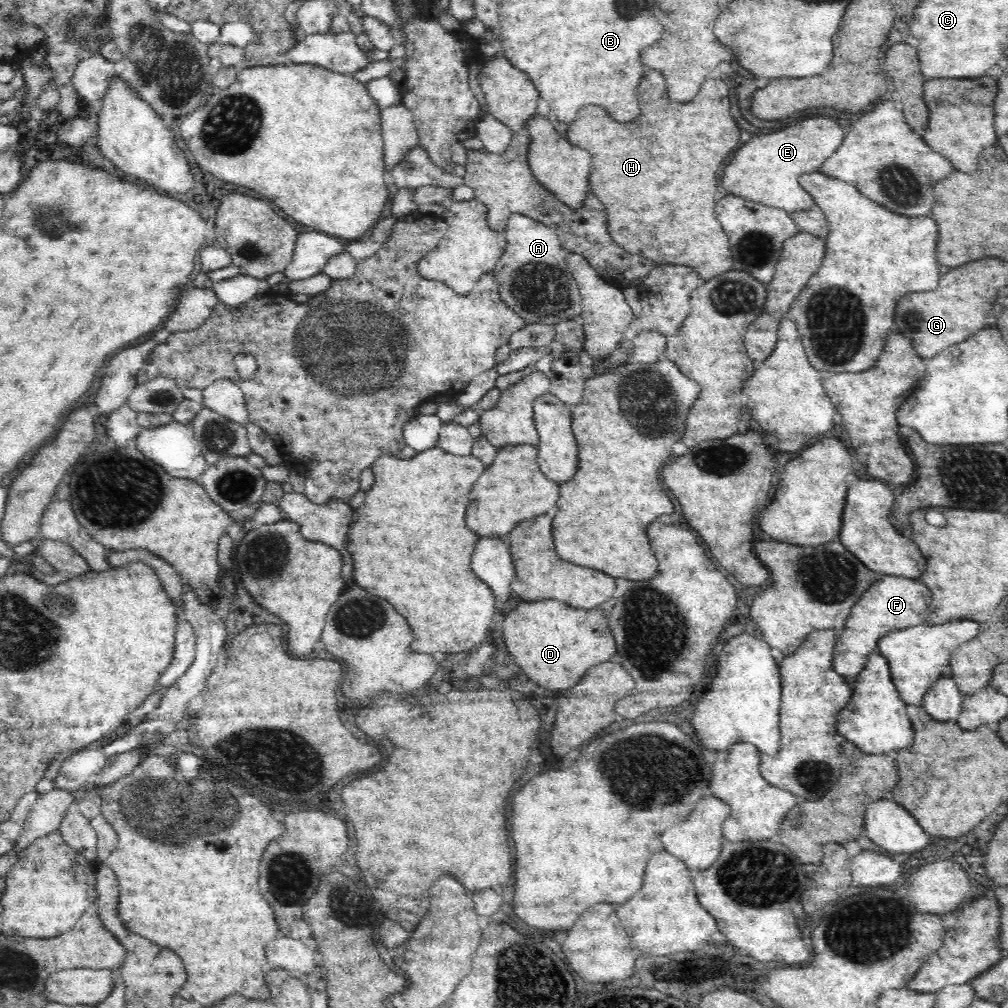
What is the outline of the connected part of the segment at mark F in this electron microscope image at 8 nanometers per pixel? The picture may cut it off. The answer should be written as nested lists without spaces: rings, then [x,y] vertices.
[[[885,575],[876,581],[851,608],[844,630],[839,636],[833,656],[833,669],[854,686],[858,674],[864,670],[868,657],[878,651],[879,640],[889,632],[926,623],[930,590],[910,578]]]

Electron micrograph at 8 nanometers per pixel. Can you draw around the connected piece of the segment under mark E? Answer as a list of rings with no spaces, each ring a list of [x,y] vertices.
[[[820,116],[802,119],[802,122],[782,132],[754,136],[734,154],[732,162],[724,168],[722,186],[736,196],[774,206],[790,214],[797,210],[814,208],[817,205],[814,197],[804,190],[799,178],[803,174],[818,171],[826,158],[838,150],[844,136],[846,132],[836,120]]]

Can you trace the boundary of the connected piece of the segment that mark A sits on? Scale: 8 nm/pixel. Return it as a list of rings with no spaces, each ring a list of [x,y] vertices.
[[[514,213],[503,233],[507,238],[506,250],[502,253],[492,275],[498,283],[500,297],[508,308],[519,314],[527,324],[555,325],[568,319],[579,319],[583,311],[581,295],[572,271],[567,266],[565,257],[568,252],[562,247],[557,230],[523,214]]]

